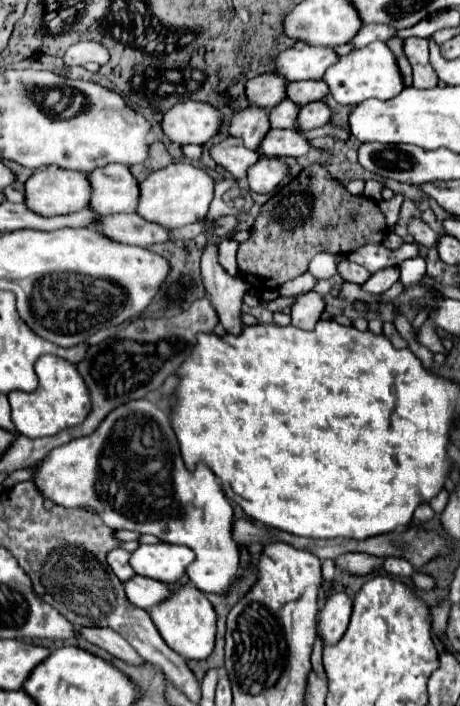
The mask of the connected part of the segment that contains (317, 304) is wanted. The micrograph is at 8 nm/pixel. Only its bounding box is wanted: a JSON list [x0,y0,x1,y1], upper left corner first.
[292,292,324,330]

